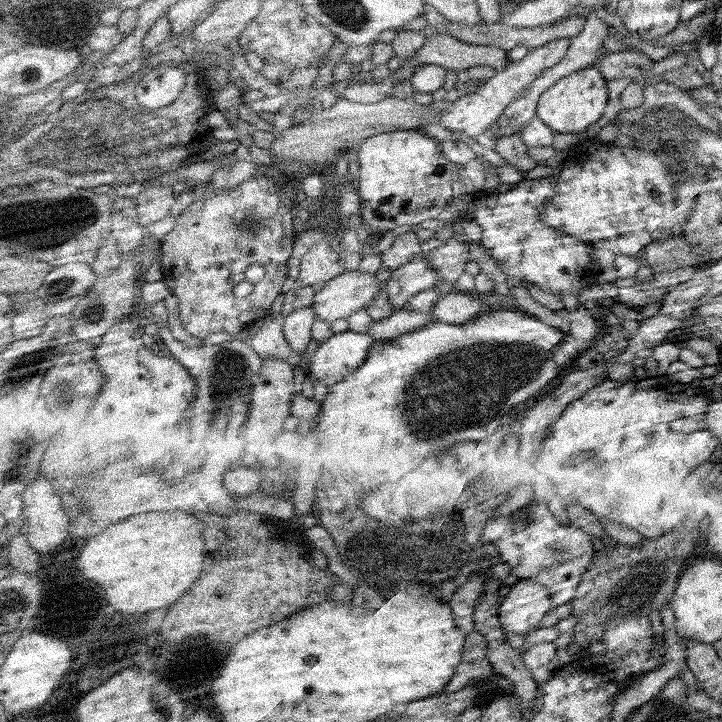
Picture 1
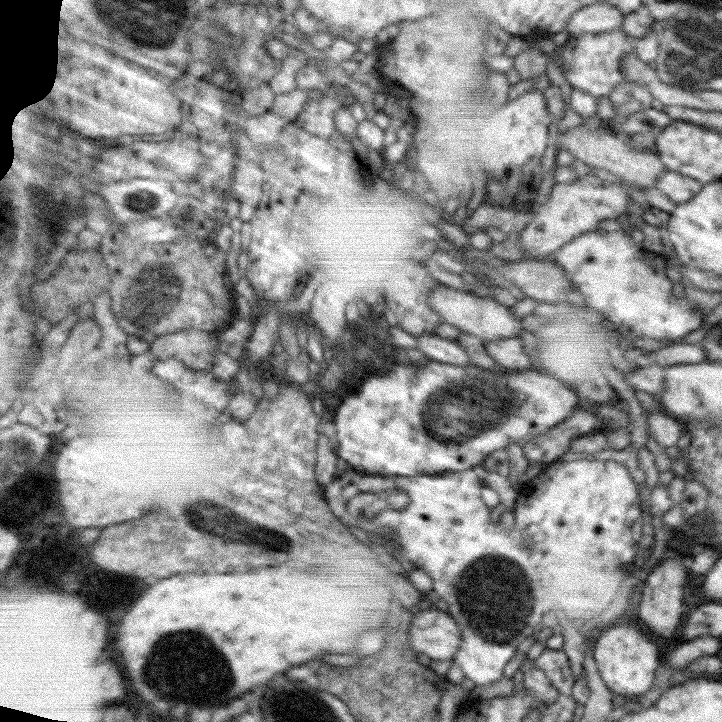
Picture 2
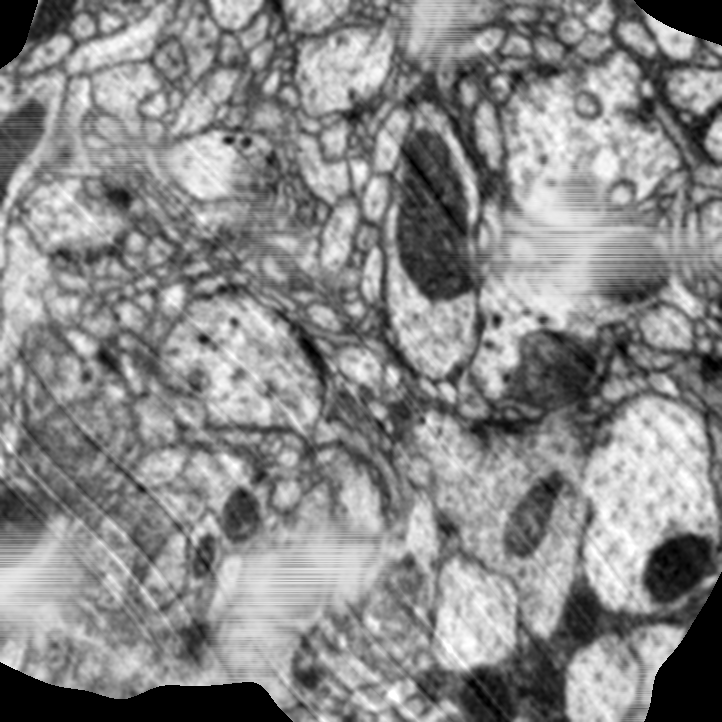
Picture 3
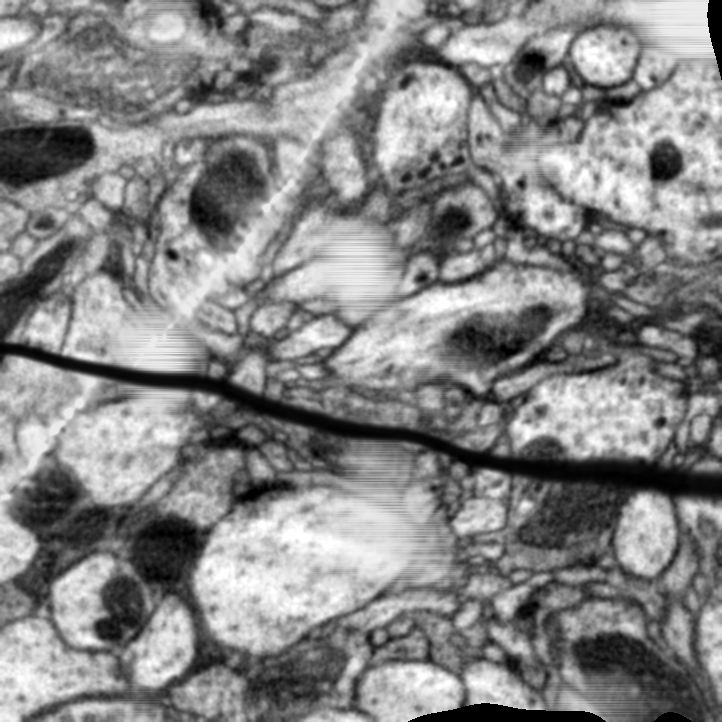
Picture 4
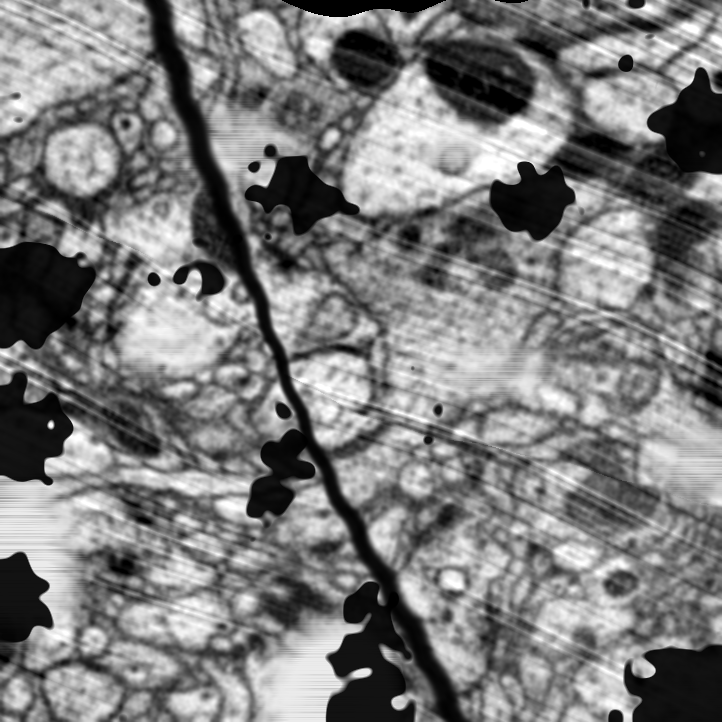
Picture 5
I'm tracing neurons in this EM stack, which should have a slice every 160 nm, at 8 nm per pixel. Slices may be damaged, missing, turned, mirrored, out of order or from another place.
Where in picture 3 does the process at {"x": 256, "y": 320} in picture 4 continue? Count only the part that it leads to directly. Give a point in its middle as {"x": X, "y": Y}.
{"x": 322, "y": 314}

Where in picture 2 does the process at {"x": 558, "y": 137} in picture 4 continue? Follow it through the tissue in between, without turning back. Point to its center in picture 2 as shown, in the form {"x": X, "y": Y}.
{"x": 626, "y": 281}

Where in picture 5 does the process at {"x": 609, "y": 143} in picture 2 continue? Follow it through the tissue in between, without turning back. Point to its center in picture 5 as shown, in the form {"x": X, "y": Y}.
{"x": 164, "y": 669}

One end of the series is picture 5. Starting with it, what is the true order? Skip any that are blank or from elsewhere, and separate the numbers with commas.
5, 2, 3, 1, 4

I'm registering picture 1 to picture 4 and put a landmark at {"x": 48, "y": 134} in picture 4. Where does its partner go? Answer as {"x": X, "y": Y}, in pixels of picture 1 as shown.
{"x": 57, "y": 199}

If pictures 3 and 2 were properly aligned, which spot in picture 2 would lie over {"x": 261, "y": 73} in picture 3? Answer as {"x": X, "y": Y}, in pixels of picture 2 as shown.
{"x": 620, "y": 191}

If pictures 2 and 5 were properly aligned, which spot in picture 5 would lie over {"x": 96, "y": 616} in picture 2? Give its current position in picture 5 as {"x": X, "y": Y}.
{"x": 583, "y": 136}

